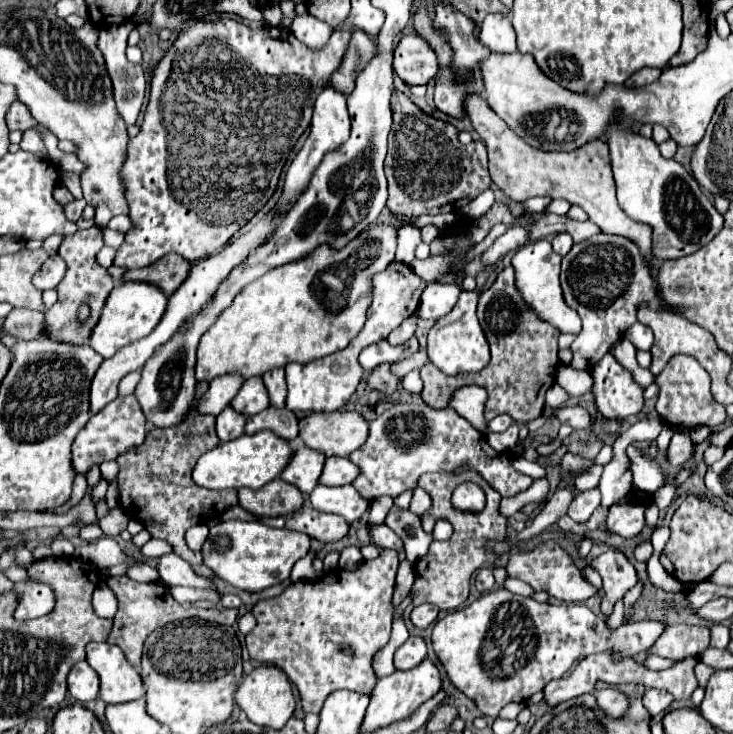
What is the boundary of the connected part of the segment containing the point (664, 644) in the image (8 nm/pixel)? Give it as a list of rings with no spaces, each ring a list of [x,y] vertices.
[[[671,624],[665,628],[655,646],[647,652],[647,656],[657,654],[661,658],[671,658],[679,662],[689,654],[701,654],[705,648],[709,648],[709,628]]]

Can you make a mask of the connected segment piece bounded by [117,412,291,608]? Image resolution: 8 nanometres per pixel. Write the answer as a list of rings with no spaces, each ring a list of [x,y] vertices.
[[[191,414],[187,422],[181,422],[171,428],[155,428],[147,434],[143,446],[137,446],[135,450],[129,450],[127,454],[121,454],[117,458],[119,462],[119,488],[121,488],[121,508],[127,516],[139,520],[153,538],[161,538],[169,542],[177,556],[187,560],[191,568],[199,576],[213,578],[223,590],[229,590],[231,594],[237,594],[247,607],[253,607],[258,601],[267,600],[278,596],[290,585],[290,578],[261,592],[241,592],[231,588],[227,582],[215,578],[215,574],[203,566],[203,558],[197,552],[191,552],[185,544],[185,532],[195,526],[209,522],[211,518],[223,514],[229,506],[237,504],[237,492],[235,490],[207,490],[201,486],[195,486],[191,472],[195,468],[197,458],[201,458],[205,452],[213,450],[219,444],[219,438],[215,434],[215,416],[209,414]]]

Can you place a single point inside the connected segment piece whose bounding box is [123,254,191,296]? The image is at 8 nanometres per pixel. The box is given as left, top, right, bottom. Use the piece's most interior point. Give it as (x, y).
(168, 273)

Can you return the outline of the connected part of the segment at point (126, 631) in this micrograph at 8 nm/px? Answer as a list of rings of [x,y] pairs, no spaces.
[[[111,576],[107,580],[109,588],[115,592],[117,600],[119,600],[119,610],[115,614],[115,624],[113,624],[113,630],[109,634],[109,644],[115,644],[115,646],[121,646],[121,650],[125,652],[127,660],[139,670],[141,666],[141,654],[143,654],[143,642],[145,638],[169,624],[169,622],[175,622],[175,620],[181,620],[181,618],[203,618],[207,622],[219,622],[219,624],[235,624],[237,622],[237,616],[239,616],[239,610],[237,608],[211,608],[211,610],[197,610],[197,608],[183,608],[169,592],[169,588],[163,584],[163,582],[147,582],[147,584],[141,584],[141,582],[135,582],[131,580],[129,576]]]

